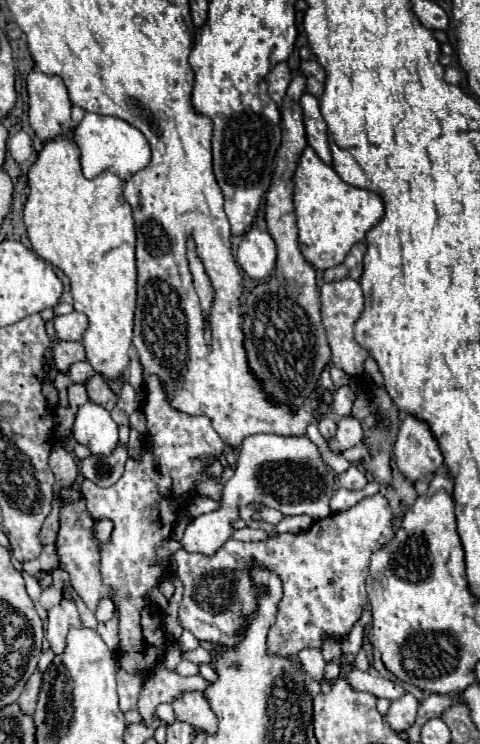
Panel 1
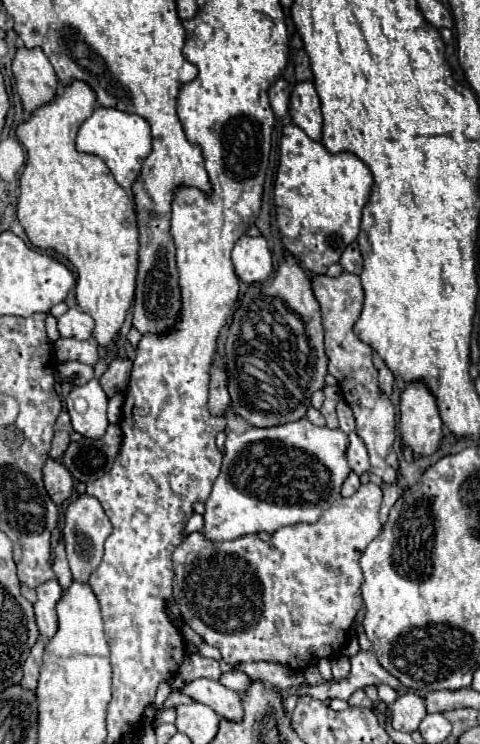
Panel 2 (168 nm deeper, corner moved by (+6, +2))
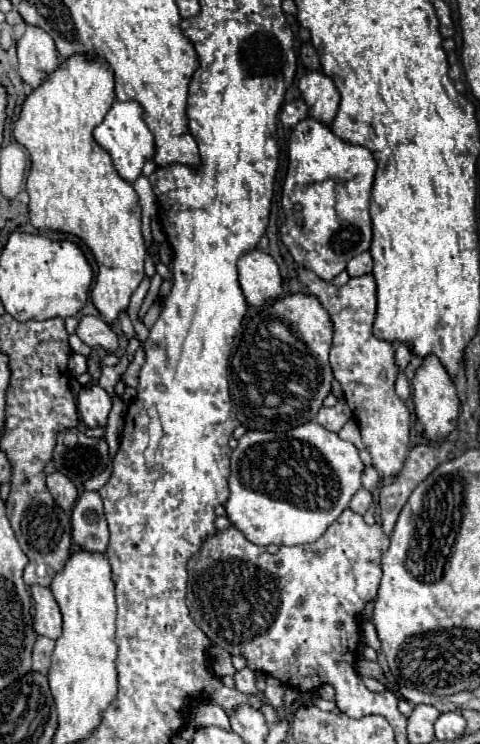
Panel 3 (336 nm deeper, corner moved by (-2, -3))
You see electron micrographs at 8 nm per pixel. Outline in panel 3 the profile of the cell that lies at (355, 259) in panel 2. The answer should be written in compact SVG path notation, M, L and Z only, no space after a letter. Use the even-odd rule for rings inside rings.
M368 251L356 255L350 263L348 263L348 275L350 277L360 277L360 275L368 275L372 273L372 255Z

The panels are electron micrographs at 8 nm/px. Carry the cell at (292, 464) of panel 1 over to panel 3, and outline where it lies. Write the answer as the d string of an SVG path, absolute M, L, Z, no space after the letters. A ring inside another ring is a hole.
M316 421L286 433L248 431L232 451L226 515L256 545L312 543L348 509L352 495L362 489L362 471L364 463L358 449Z

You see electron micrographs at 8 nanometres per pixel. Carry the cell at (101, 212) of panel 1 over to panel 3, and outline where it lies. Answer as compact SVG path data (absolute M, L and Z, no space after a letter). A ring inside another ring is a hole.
M72 55L66 57L64 63L54 69L32 93L24 99L22 111L18 121L14 123L14 137L20 145L28 149L30 155L30 173L26 177L26 191L30 195L30 223L36 229L52 229L62 233L78 235L94 253L98 263L98 277L96 285L92 287L92 303L98 311L106 317L108 323L118 321L120 311L128 309L130 295L136 291L140 281L144 279L144 257L146 247L140 233L140 203L132 183L124 181L108 155L94 137L92 131L102 123L106 111L116 101L114 93L114 73L106 59L102 57L86 57L86 55Z

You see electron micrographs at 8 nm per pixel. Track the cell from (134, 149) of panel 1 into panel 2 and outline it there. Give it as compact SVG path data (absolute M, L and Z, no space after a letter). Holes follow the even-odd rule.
M98 106L94 114L80 126L78 138L76 138L76 150L84 154L94 154L106 162L110 172L114 174L116 182L124 188L130 190L130 184L136 180L140 174L142 162L150 154L150 126L144 118L128 112L120 112L116 108L102 108Z

